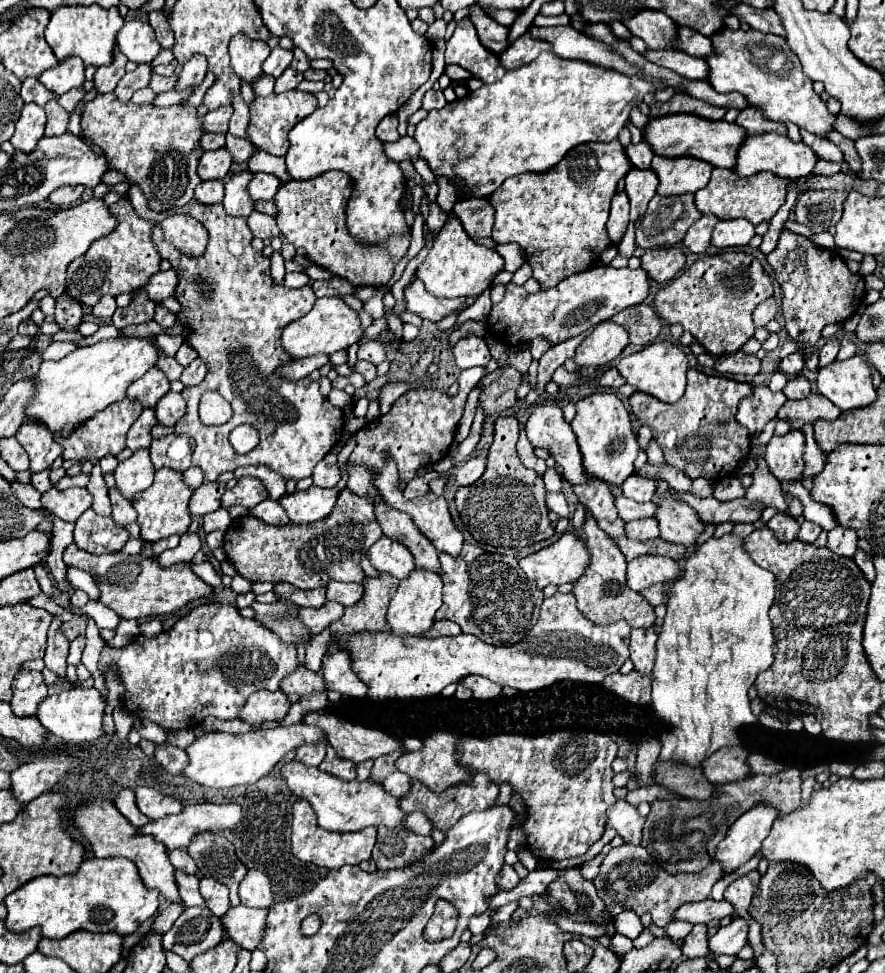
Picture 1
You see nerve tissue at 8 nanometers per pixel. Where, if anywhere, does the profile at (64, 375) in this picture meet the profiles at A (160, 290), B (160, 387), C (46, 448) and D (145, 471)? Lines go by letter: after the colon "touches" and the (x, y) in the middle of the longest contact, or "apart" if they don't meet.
A: apart
B: touches (138, 378)
C: touches (43, 424)
D: apart

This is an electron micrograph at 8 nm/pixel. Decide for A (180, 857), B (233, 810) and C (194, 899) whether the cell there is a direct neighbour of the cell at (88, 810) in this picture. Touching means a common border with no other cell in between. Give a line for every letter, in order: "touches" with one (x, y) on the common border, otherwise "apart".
A: touches (171, 862)
B: touches (154, 838)
C: touches (177, 887)

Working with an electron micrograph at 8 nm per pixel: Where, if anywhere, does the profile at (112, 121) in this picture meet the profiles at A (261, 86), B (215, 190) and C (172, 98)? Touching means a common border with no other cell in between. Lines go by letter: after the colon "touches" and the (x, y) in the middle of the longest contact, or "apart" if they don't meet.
A: apart
B: touches (194, 189)
C: touches (166, 106)

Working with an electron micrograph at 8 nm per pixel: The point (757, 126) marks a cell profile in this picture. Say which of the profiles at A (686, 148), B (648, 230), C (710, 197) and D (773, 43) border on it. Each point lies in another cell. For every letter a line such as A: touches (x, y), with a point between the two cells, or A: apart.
A: touches (742, 126)
B: apart
C: apart
D: touches (765, 115)

